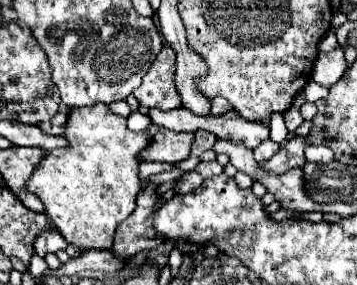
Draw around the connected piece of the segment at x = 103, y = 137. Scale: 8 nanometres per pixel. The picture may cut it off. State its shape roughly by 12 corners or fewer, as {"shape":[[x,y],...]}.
{"shape":[[105,105],[27,181],[67,243],[111,249],[151,135]]}

